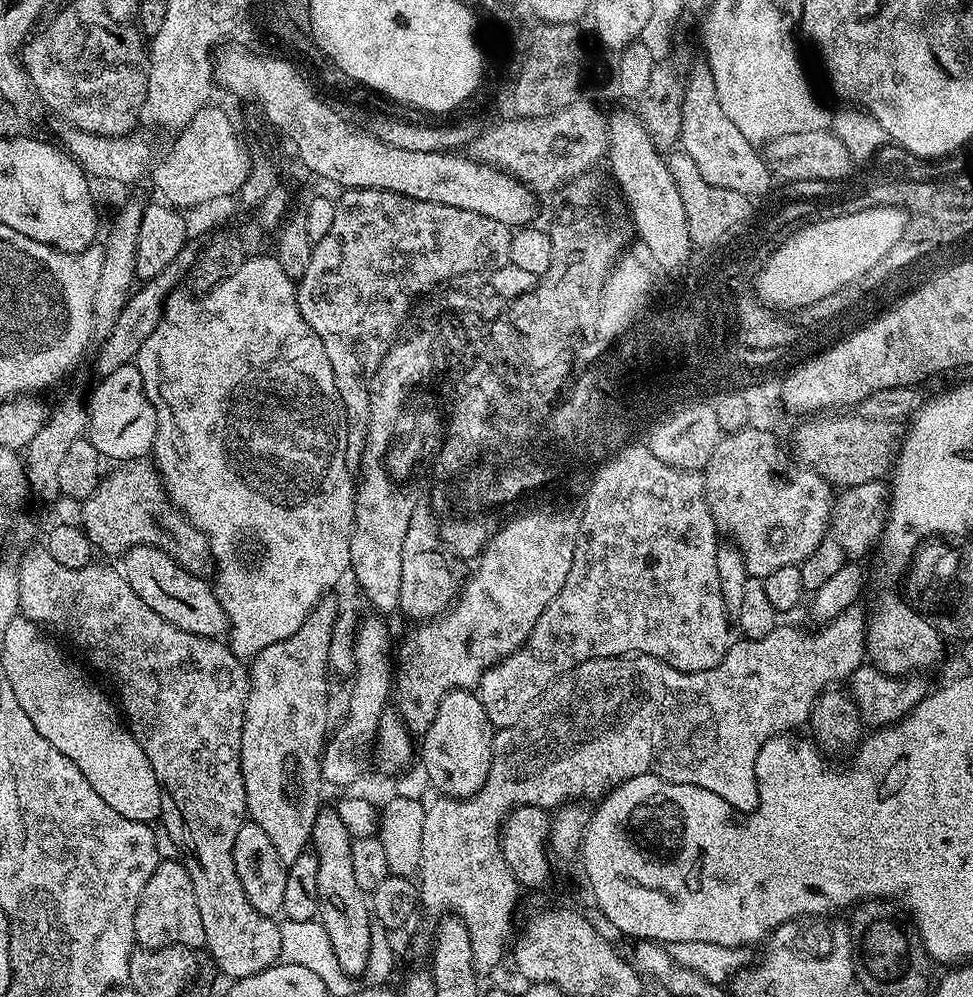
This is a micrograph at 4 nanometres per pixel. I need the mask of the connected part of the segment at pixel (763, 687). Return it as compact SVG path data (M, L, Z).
M859 603L852 604L843 610L836 618L828 623L821 623L817 632L803 632L800 628L784 628L778 626L766 638L757 640L737 639L729 647L728 653L710 670L701 672L680 672L674 666L662 662L653 656L633 654L631 656L607 656L590 662L582 662L576 668L571 668L565 676L555 680L543 694L529 706L514 722L514 726L506 726L499 729L492 737L492 761L490 762L490 774L478 790L469 800L455 800L452 796L436 798L424 809L424 821L422 822L422 858L420 859L420 871L418 873L418 900L421 905L428 907L432 912L456 916L466 926L470 934L470 946L472 957L477 973L492 972L500 964L504 956L504 943L508 940L508 931L512 928L512 911L516 908L516 899L522 895L519 882L514 878L510 866L506 864L506 858L502 854L500 845L500 830L506 817L516 808L522 806L538 806L545 810L555 810L569 802L596 802L608 795L612 789L618 787L635 776L657 776L668 780L672 784L689 784L698 786L702 790L710 790L710 794L718 794L737 813L747 814L753 812L760 805L760 795L756 785L756 763L758 762L758 750L770 738L781 734L791 733L799 724L807 725L812 715L814 702L820 697L820 693L826 688L833 687L837 682L847 681L849 676L858 670L860 664L866 660L866 633L868 630L868 616L860 609Z

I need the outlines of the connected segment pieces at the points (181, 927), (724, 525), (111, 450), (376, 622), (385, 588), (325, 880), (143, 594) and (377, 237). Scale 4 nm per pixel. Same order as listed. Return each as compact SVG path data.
M161 859L160 865L150 874L146 890L142 890L138 910L134 914L136 944L144 950L168 948L171 944L193 950L205 947L202 917L198 914L198 901L194 899L194 886L179 859Z
M747 426L739 432L732 432L718 442L710 462L702 469L706 486L706 502L712 511L717 529L724 532L729 541L741 552L749 577L763 578L774 574L778 566L801 564L814 550L828 529L828 520L832 517L834 488L813 468L797 462L789 449L776 441L772 432L764 428Z
M135 363L118 366L114 374L99 377L98 383L100 385L92 392L92 401L86 404L87 439L92 441L105 461L127 462L147 457L156 437L156 411L150 398L146 398L142 374L138 374Z
M376 614L365 615L359 623L356 634L355 660L356 671L354 681L356 685L352 688L352 697L348 700L348 713L345 714L345 724L340 729L331 733L330 739L324 745L324 755L322 757L322 767L324 769L324 779L329 785L332 784L352 784L364 772L364 767L370 764L370 749L373 747L376 731L380 729L380 720L384 717L386 705L394 692L394 640L388 637L388 628L383 624L381 617Z
M373 463L374 474L361 477L357 485L355 500L355 526L352 528L350 554L351 573L375 607L375 611L396 612L400 605L402 554L400 544L402 535L410 524L410 517L414 514L416 502L405 501L404 496L394 490L388 482L384 482L382 465Z
M321 807L316 815L312 830L311 851L318 858L318 922L324 927L324 933L330 938L330 946L340 969L347 976L363 977L368 969L374 917L370 907L369 897L358 886L354 878L350 846L354 837L346 830L346 824L336 813L335 807Z
M139 544L123 553L122 571L126 582L166 622L178 626L178 630L186 630L190 634L220 638L229 631L228 615L216 597L216 589L211 583L204 581L203 575L188 572L177 560L170 558L161 548L152 544Z
M349 188L340 194L340 200L335 201L334 223L330 225L326 238L313 243L310 264L296 284L296 301L310 330L322 338L322 350L326 350L330 370L334 370L338 398L344 396L344 384L348 384L348 380L360 380L360 388L348 388L348 396L352 396L352 392L360 392L360 404L364 404L364 408L372 408L372 379L397 339L404 309L408 308L408 301L416 291L465 269L508 261L510 248L504 248L504 252L496 248L500 232L496 232L496 228L488 228L488 224L495 220L485 215L436 202L418 201L384 189Z

